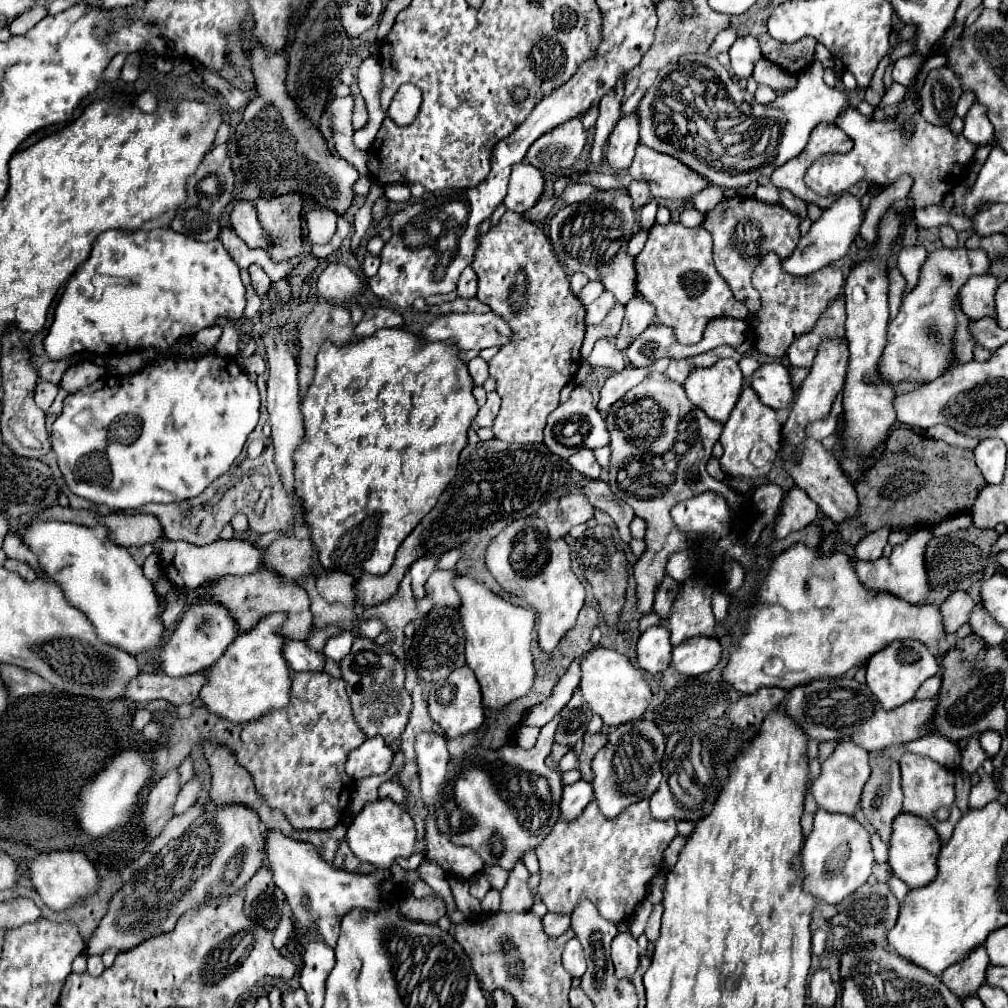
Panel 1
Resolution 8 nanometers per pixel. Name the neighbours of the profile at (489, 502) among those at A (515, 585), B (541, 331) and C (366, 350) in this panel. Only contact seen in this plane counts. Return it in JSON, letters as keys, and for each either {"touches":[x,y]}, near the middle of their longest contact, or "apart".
{"A":{"touches":[520,517]},"B":{"touches":[517,443]},"C":{"touches":[418,522]}}

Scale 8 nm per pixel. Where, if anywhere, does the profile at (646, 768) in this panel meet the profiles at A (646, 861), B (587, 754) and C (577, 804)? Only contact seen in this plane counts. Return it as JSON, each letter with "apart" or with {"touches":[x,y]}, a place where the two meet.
{"A":{"touches":[620,812]},"B":{"touches":[594,756]},"C":{"touches":[592,791]}}

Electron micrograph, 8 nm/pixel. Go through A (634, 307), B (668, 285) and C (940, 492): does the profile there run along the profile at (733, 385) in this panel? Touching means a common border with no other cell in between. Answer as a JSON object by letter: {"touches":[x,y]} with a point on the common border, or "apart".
{"A":"apart","B":"apart","C":"apart"}

